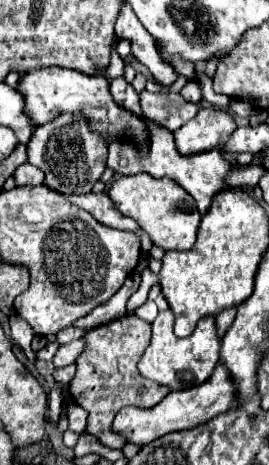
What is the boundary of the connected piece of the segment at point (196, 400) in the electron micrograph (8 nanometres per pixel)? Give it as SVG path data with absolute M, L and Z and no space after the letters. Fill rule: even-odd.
M216 366L212 376L204 384L196 388L180 390L180 392L170 392L160 404L152 408L136 408L136 406L122 408L112 422L112 432L122 436L130 444L144 446L164 434L170 434L176 430L188 430L202 422L208 422L210 418L226 412L234 400L236 400L236 388L232 380L228 378L228 372L222 366Z

